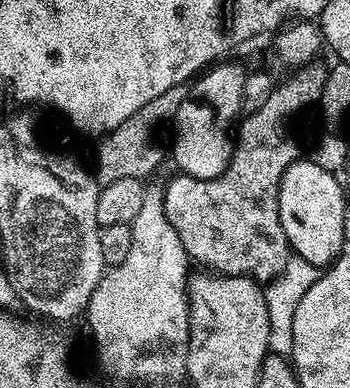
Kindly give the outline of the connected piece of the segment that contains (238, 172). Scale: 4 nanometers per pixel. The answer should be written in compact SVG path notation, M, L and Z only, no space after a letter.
M312 62L294 69L290 75L284 84L276 83L265 106L250 113L240 128L238 125L237 135L233 140L231 161L220 176L212 180L198 180L192 176L175 174L175 177L170 177L166 181L166 185L171 188L171 196L163 196L163 201L165 204L171 204L169 222L173 230L177 230L177 238L181 238L181 246L185 246L188 257L194 263L195 260L199 263L196 265L220 276L249 276L256 282L270 282L279 276L293 255L287 247L285 230L281 230L279 187L283 172L301 156L299 136L295 133L295 119L310 104L311 107L318 105L319 95L325 86L327 68L319 65L319 62Z

